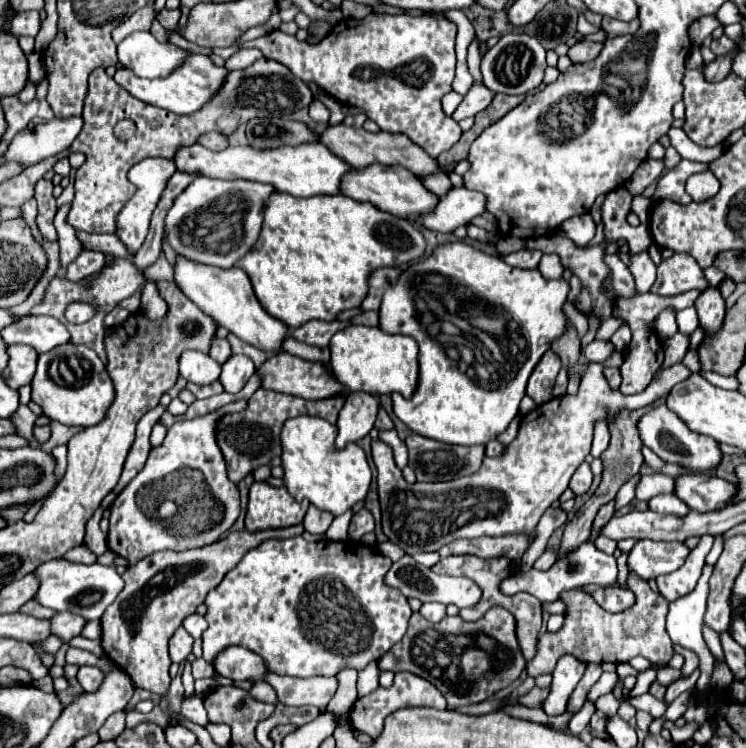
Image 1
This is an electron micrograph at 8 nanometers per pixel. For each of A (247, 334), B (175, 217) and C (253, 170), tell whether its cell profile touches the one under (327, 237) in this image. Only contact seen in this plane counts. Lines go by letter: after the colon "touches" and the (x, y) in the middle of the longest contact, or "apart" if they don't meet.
A: touches (258, 299)
B: touches (260, 230)
C: touches (306, 197)

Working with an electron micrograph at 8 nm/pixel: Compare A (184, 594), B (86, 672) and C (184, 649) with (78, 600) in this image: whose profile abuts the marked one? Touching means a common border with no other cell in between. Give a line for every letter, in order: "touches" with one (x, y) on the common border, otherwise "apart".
A: touches (116, 597)
B: apart
C: apart

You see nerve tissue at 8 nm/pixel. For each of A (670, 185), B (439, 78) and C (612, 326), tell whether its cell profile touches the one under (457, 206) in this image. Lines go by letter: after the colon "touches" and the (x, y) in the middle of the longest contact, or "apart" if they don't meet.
A: apart
B: apart
C: apart

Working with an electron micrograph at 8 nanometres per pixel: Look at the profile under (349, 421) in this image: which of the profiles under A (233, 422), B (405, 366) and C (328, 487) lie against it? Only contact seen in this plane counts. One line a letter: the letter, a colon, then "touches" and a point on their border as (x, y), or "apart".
A: touches (340, 410)
B: touches (363, 391)
C: touches (335, 439)

